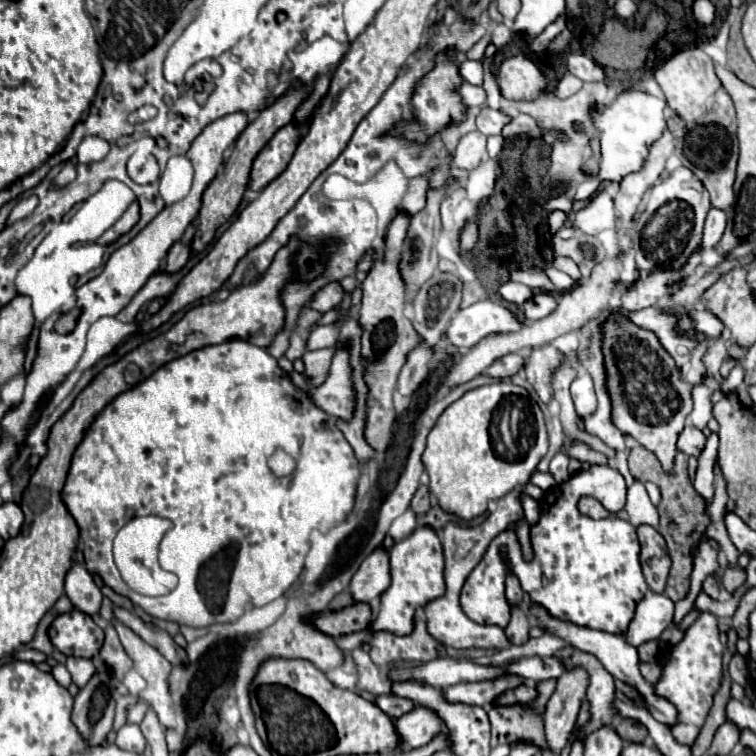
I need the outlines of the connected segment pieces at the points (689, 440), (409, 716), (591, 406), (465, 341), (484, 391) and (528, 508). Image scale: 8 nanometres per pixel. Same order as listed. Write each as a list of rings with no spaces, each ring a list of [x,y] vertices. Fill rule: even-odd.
[[[684,427],[684,431],[678,435],[678,451],[686,455],[698,457],[706,445],[706,437],[696,427]]]
[[[416,705],[414,711],[402,715],[400,719],[394,719],[394,729],[400,737],[400,745],[396,751],[402,751],[404,747],[422,747],[426,745],[434,735],[442,731],[442,719],[420,705]]]
[[[580,371],[578,377],[570,385],[570,393],[574,399],[576,413],[580,417],[588,417],[596,409],[596,395],[594,395],[594,385],[592,379],[586,371]]]
[[[480,301],[460,309],[452,319],[446,337],[456,347],[474,347],[480,339],[492,333],[518,331],[520,321],[502,305],[494,301]]]
[[[496,381],[464,393],[440,415],[428,435],[428,447],[422,461],[430,473],[430,493],[438,499],[440,507],[462,519],[472,519],[486,511],[490,499],[500,499],[526,485],[546,451],[546,423],[542,415],[536,417],[530,393],[514,383]],[[504,399],[520,401],[520,415],[524,415],[516,415],[518,425],[514,435],[506,437],[500,433],[502,415],[498,413]]]
[[[522,491],[522,497],[520,497],[520,503],[524,507],[524,513],[528,517],[528,523],[534,525],[538,521],[538,501],[534,501],[526,491]]]

